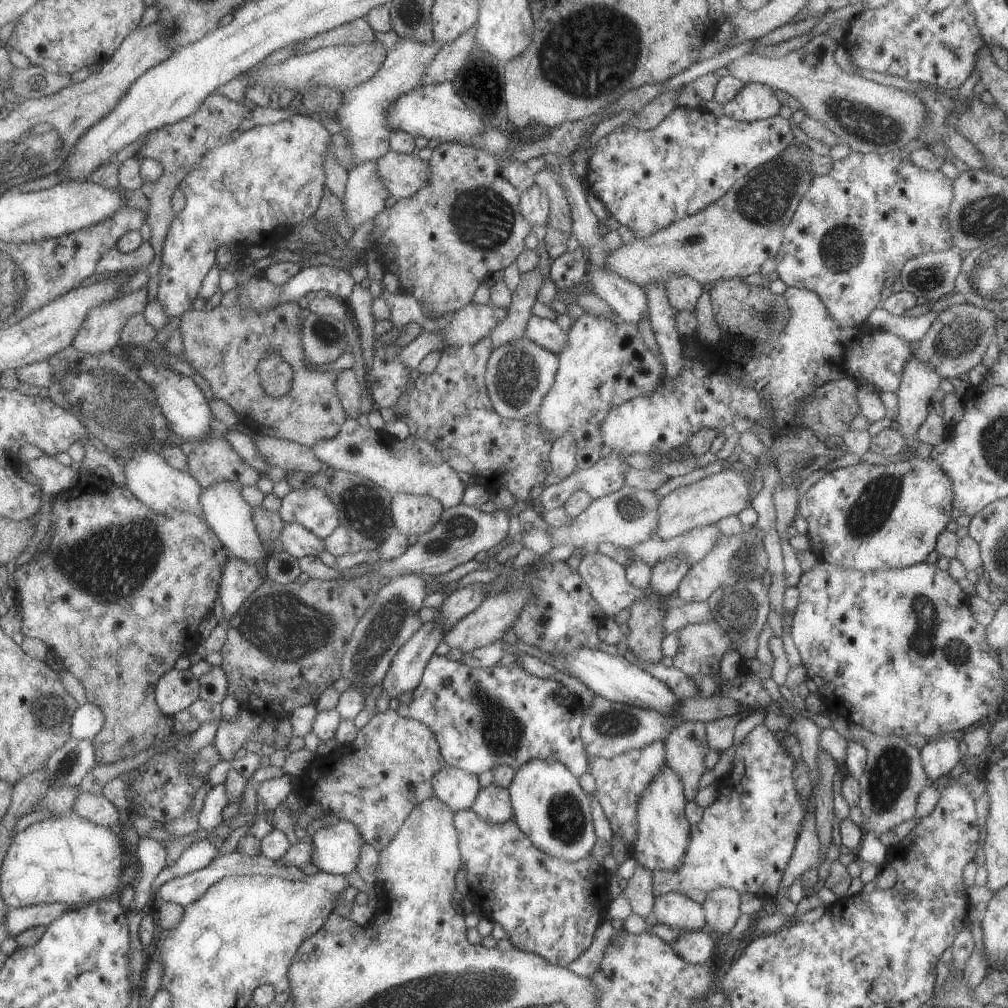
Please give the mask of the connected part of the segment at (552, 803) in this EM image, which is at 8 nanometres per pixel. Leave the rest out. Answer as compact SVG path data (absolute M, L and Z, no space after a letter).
M551 756L547 759L528 760L514 771L507 789L510 794L512 817L533 846L549 856L569 862L582 859L590 852L596 839L590 813L590 794L579 787L578 778L561 761L551 758Z

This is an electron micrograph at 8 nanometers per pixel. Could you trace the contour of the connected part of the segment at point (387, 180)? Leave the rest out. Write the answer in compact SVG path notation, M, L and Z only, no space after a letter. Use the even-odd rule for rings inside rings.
M389 150L376 159L377 174L390 196L397 200L413 196L428 183L431 176L429 163L419 159L416 154L416 151L403 154Z

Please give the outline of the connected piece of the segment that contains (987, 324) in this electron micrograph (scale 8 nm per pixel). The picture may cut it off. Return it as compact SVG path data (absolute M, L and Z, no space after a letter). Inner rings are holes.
M971 303L951 305L942 310L930 324L912 356L929 363L942 379L965 374L981 362L987 346L994 341L995 318L993 311L973 306Z

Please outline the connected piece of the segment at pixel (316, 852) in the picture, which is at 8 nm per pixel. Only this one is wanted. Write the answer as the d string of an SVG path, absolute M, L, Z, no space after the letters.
M328 820L316 827L310 839L312 851L310 852L310 863L324 873L348 877L350 872L355 871L362 838L358 835L353 824L347 821Z

